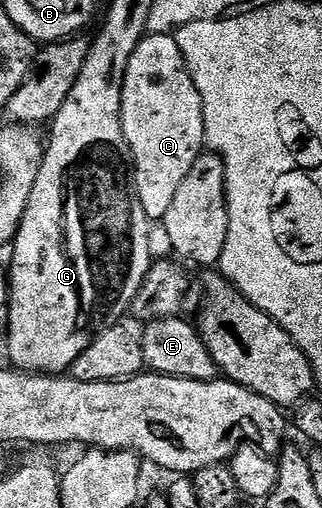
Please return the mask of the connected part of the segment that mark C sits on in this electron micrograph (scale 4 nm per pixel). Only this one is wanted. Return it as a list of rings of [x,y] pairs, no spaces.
[[[146,33],[139,48],[135,48],[123,80],[121,123],[139,204],[143,204],[150,223],[160,223],[175,201],[179,184],[183,184],[187,172],[191,172],[195,160],[206,149],[199,88],[195,88],[183,52],[179,52],[179,44],[172,36]]]

